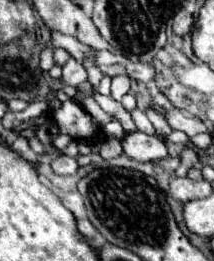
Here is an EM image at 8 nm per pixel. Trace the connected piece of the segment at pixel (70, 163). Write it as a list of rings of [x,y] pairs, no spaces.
[[[67,155],[53,157],[51,167],[57,175],[75,175],[77,173],[77,161],[73,157],[67,157]]]

